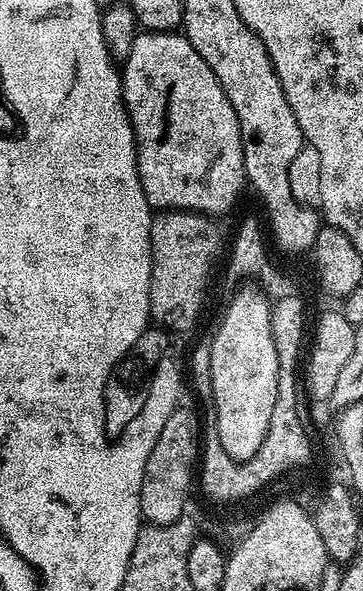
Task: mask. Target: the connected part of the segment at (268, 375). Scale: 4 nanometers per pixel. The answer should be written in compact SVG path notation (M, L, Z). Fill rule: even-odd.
M259 287L240 288L232 296L216 334L211 337L210 382L213 396L211 411L216 413L218 440L225 448L229 461L245 462L258 454L266 432L270 430L270 414L274 414L274 402L278 402L280 389L280 355L272 333L272 309L268 296Z

